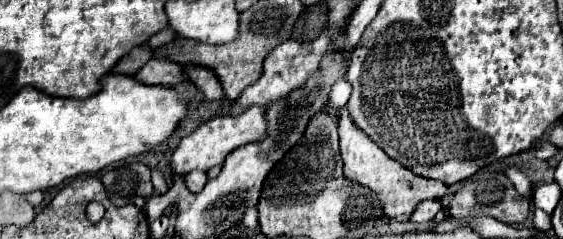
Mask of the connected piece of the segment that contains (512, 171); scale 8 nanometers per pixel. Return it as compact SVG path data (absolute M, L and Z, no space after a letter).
M509 168L509 170L507 170L507 176L515 180L513 184L515 184L515 188L519 190L519 194L525 194L525 192L529 190L529 186L531 186L531 184L529 184L529 178L527 178L523 172L519 172L517 168Z

